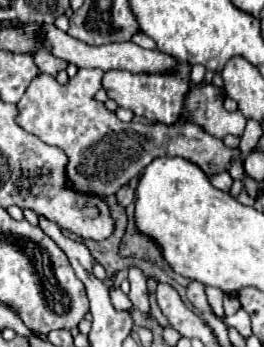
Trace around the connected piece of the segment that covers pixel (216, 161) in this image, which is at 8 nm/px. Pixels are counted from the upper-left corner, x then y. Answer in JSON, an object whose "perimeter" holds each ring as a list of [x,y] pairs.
{"perimeter":[[[78,69],[76,77],[72,77],[66,85],[60,85],[54,77],[40,75],[30,83],[24,97],[18,101],[18,125],[40,137],[44,143],[60,147],[70,157],[66,175],[72,189],[110,197],[132,177],[140,175],[150,161],[164,155],[184,157],[208,175],[218,173],[218,169],[228,169],[230,159],[238,157],[238,149],[228,149],[220,139],[212,137],[194,123],[122,123],[104,107],[104,103],[94,99],[94,91],[102,87],[102,75],[102,69]]]}

